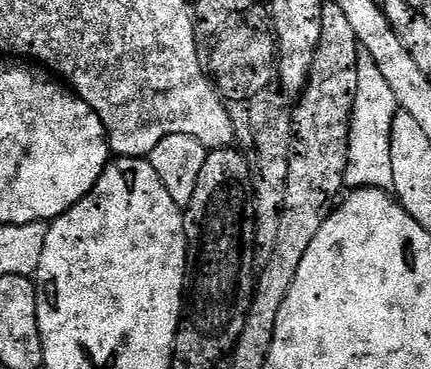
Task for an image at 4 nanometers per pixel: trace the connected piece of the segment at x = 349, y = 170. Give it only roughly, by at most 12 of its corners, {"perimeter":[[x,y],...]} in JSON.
{"perimeter":[[357,53],[350,189],[393,187],[399,105],[375,58]]}

